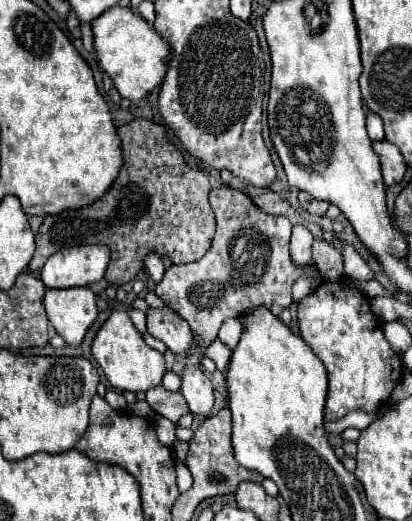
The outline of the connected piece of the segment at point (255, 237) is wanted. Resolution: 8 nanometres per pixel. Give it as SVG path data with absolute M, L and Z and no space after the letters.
M227 185L211 189L209 205L217 217L217 233L211 249L195 263L171 265L155 285L155 293L167 307L187 319L193 333L193 343L185 355L187 361L181 373L181 393L193 415L207 415L213 409L213 387L201 369L201 361L205 359L207 347L217 339L221 323L257 305L265 305L273 315L279 315L293 301L291 285L299 277L313 277L317 273L315 267L299 267L291 261L289 239L293 225L287 217L261 211L249 195Z

